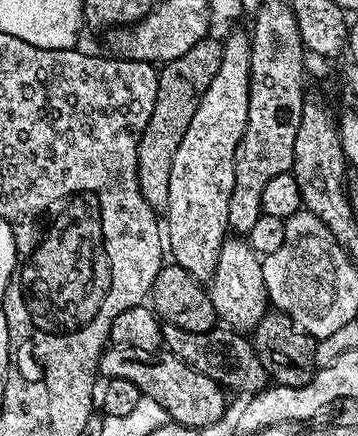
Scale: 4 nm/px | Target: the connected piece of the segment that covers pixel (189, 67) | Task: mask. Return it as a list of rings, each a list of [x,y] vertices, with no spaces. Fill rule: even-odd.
[[[203,37],[186,55],[178,55],[178,59],[167,62],[159,70],[158,99],[154,103],[154,111],[150,115],[150,123],[146,123],[144,133],[138,143],[138,183],[142,195],[156,211],[163,210],[170,195],[170,163],[174,163],[174,151],[178,151],[178,143],[182,143],[182,135],[186,135],[186,127],[190,127],[190,119],[206,91],[210,87],[210,79],[218,75],[218,67],[222,63],[223,44],[215,37]]]

